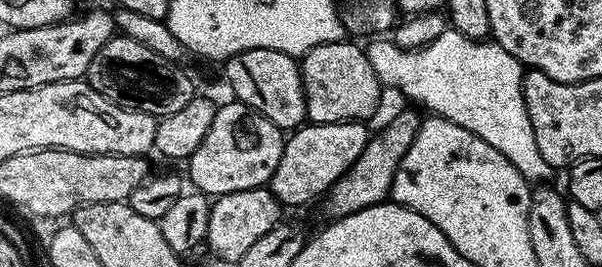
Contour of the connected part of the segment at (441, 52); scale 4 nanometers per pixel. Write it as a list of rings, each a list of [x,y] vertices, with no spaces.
[[[448,28],[445,33],[438,35],[428,45],[420,49],[403,49],[398,47],[390,39],[372,39],[366,45],[366,52],[370,59],[370,67],[374,67],[374,75],[378,75],[381,86],[397,89],[400,93],[405,93],[412,102],[421,110],[429,114],[450,119],[450,123],[458,123],[458,127],[466,127],[478,139],[486,139],[494,151],[502,151],[514,167],[530,183],[544,183],[549,180],[548,176],[554,173],[553,166],[542,159],[542,151],[538,151],[538,143],[534,140],[534,127],[530,127],[530,115],[526,111],[524,102],[524,75],[525,66],[520,64],[510,51],[506,51],[501,45],[493,43],[491,40],[471,41],[466,39],[454,28]]]

